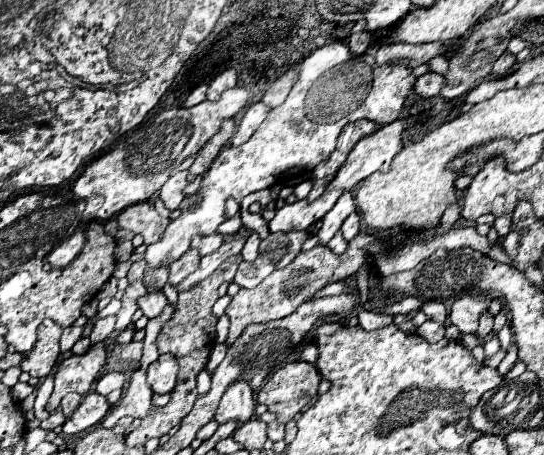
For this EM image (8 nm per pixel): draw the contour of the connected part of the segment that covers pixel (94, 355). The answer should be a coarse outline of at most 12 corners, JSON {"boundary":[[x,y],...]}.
{"boundary":[[103,343],[85,355],[63,359],[47,403],[57,411],[61,399],[75,391],[85,395],[105,365]]}

